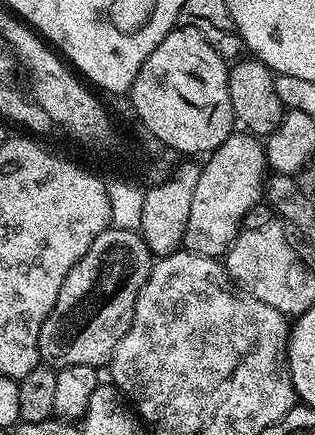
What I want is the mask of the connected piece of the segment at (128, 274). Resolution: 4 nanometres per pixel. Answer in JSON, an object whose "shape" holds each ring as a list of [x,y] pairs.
{"shape":[[[117,227],[106,228],[99,237],[85,250],[85,254],[69,270],[65,282],[61,286],[61,294],[57,294],[57,302],[45,318],[45,322],[39,331],[39,358],[48,368],[60,369],[65,366],[93,366],[97,368],[100,364],[110,361],[115,353],[117,342],[125,338],[125,334],[131,329],[137,294],[141,286],[151,273],[153,257],[147,248],[147,243],[138,232],[121,230]]]}

